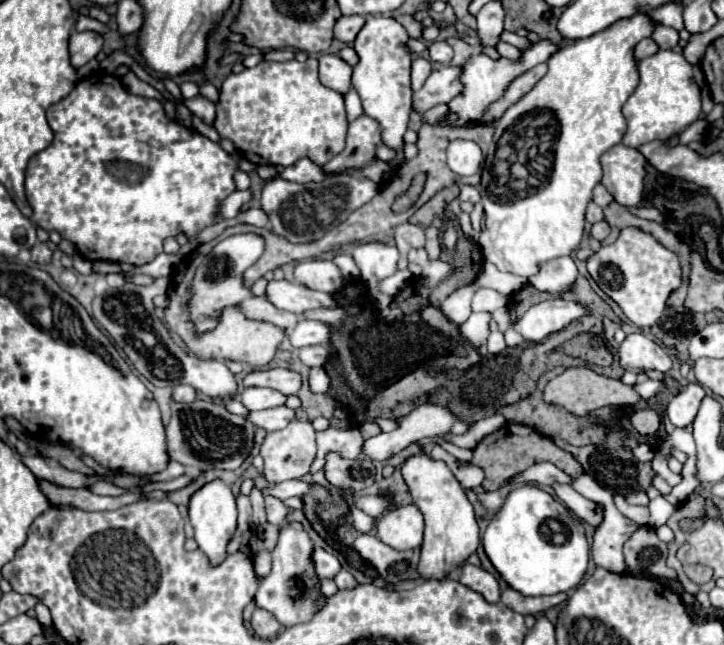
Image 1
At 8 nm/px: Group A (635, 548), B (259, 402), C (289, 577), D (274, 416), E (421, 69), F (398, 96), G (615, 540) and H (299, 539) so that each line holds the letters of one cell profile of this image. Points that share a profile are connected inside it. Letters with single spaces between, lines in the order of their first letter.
A
B
C H
D
E
F
G

